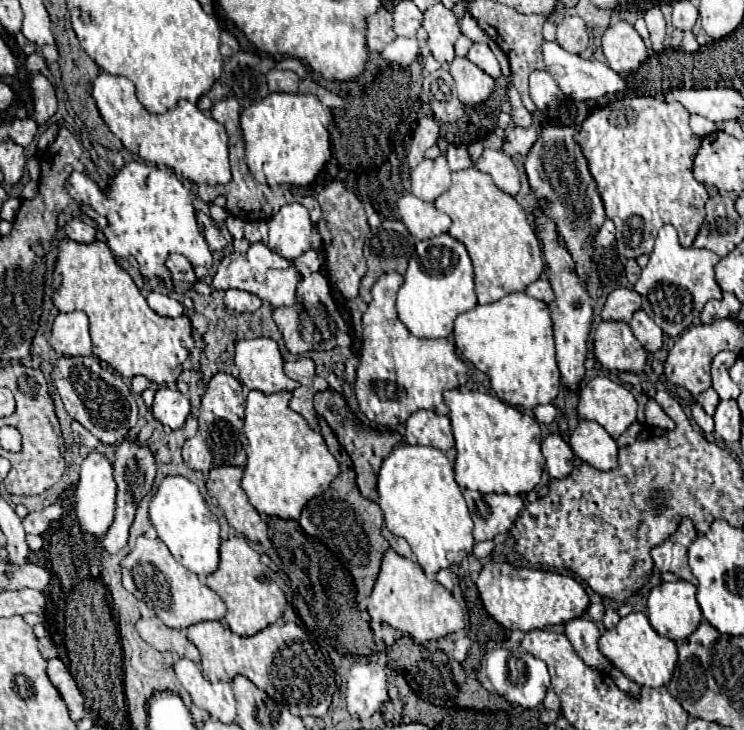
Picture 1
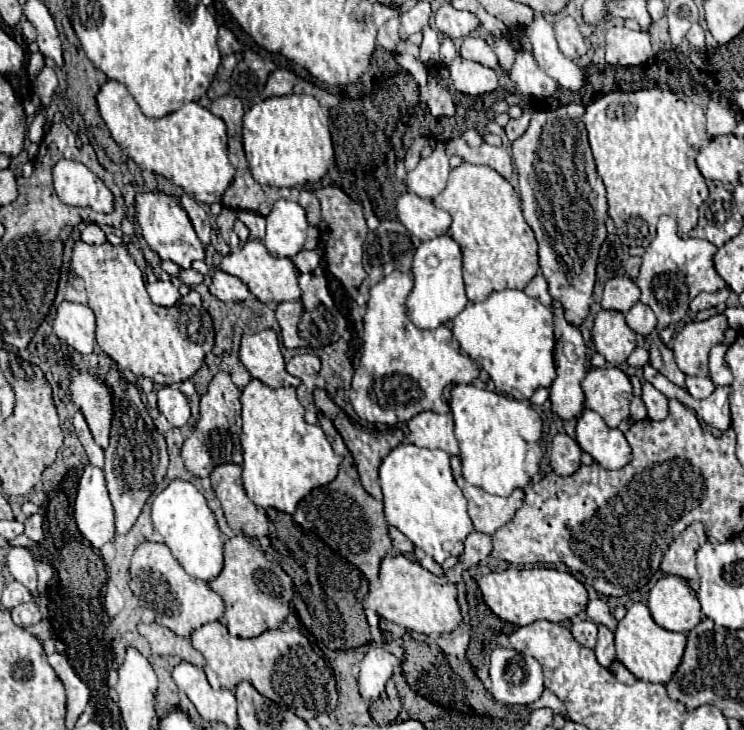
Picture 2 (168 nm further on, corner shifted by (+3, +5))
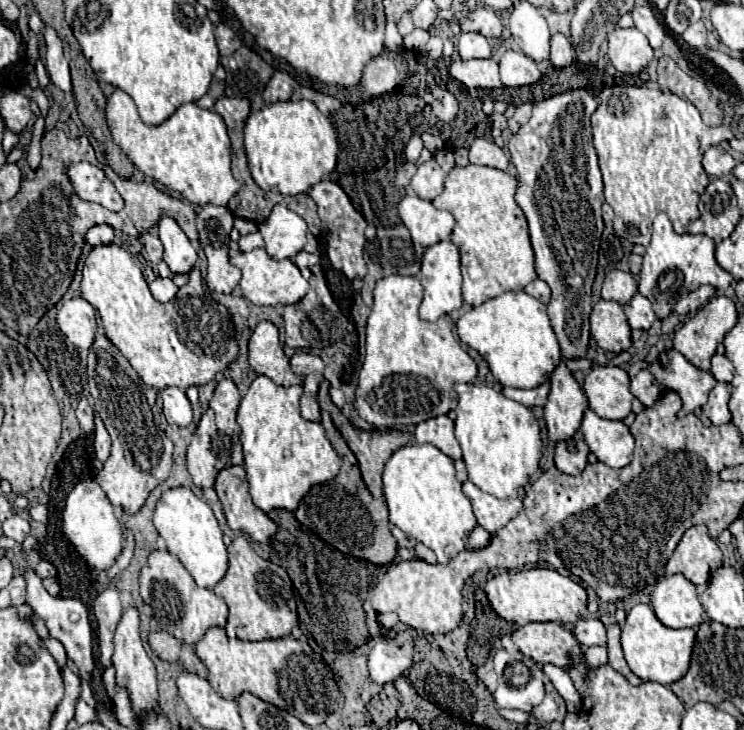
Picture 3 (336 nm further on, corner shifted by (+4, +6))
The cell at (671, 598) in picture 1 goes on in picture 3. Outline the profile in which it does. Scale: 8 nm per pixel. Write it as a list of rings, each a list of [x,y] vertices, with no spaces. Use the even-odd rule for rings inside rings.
[[[684,575],[662,577],[652,595],[654,613],[666,627],[698,627],[704,621],[704,609],[698,601],[696,587]]]

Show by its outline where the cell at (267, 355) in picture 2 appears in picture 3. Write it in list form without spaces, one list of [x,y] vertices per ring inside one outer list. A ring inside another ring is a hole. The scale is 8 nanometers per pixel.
[[[270,321],[258,323],[258,327],[254,329],[250,337],[248,353],[250,353],[248,359],[252,369],[258,375],[270,377],[276,385],[288,387],[288,385],[298,385],[304,381],[290,369],[290,361],[282,351],[282,345],[278,339],[278,327],[274,323]]]

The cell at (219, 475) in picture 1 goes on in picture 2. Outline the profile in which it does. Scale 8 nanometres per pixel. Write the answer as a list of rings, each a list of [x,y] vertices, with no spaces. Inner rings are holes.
[[[221,464],[211,472],[209,478],[231,530],[249,538],[265,536],[269,530],[269,518],[247,498],[241,482],[241,466]]]

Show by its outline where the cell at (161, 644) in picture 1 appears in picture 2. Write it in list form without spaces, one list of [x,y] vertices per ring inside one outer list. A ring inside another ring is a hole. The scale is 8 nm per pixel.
[[[151,622],[151,624],[139,624],[139,634],[145,636],[151,644],[151,650],[153,654],[159,654],[159,656],[181,656],[183,660],[203,668],[203,656],[191,646],[191,640],[189,638],[183,638],[183,636],[177,636],[175,632],[167,630],[165,626],[157,624],[157,622]]]

